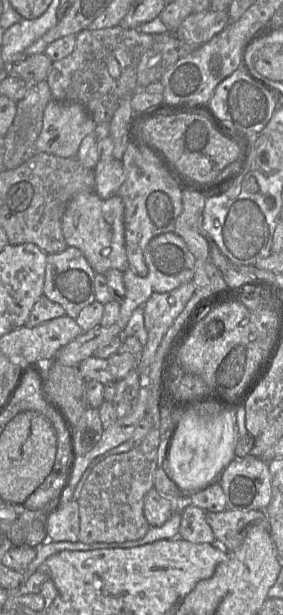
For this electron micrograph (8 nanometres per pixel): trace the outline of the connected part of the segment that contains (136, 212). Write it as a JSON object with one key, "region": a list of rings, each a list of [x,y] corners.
{"region":[[[129,143],[122,159],[126,179],[118,190],[125,206],[125,248],[129,268],[140,277],[148,275],[144,251],[149,242],[164,233],[174,232],[175,224],[182,213],[182,188],[180,188],[147,149],[138,149]]]}

